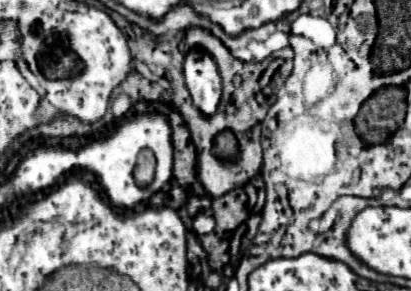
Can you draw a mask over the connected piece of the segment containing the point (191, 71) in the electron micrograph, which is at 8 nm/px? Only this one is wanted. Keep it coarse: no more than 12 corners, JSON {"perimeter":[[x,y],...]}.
{"perimeter":[[191,48],[183,74],[195,106],[211,116],[221,76],[203,48]]}

